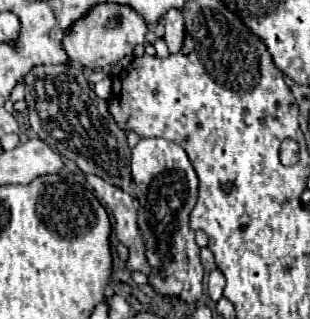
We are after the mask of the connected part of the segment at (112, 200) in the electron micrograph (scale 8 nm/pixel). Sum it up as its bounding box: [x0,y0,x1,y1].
[87,174,151,274]

